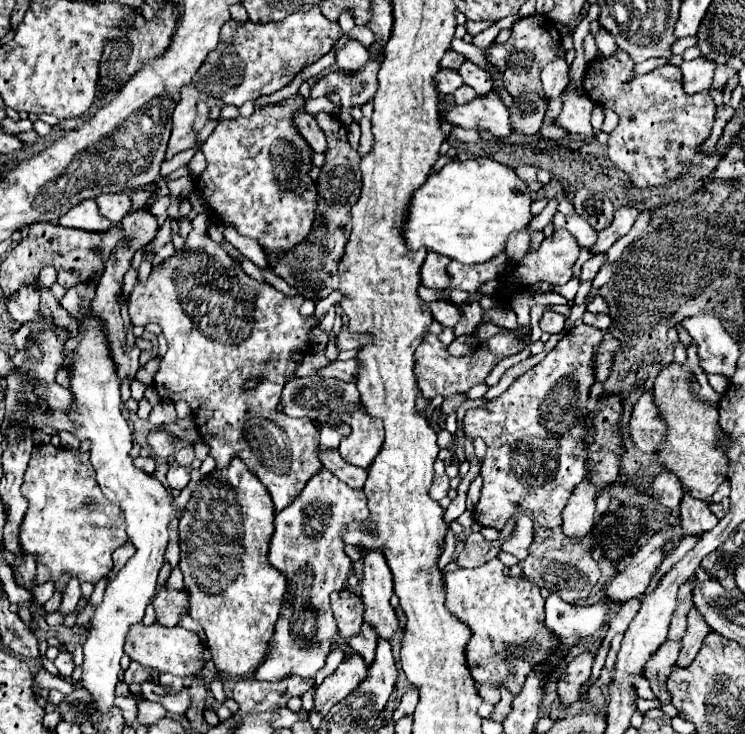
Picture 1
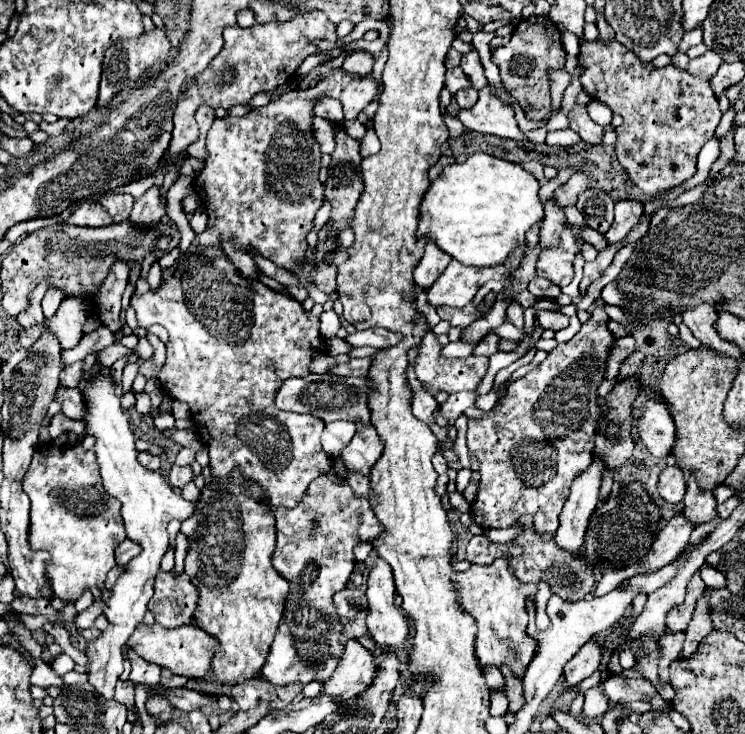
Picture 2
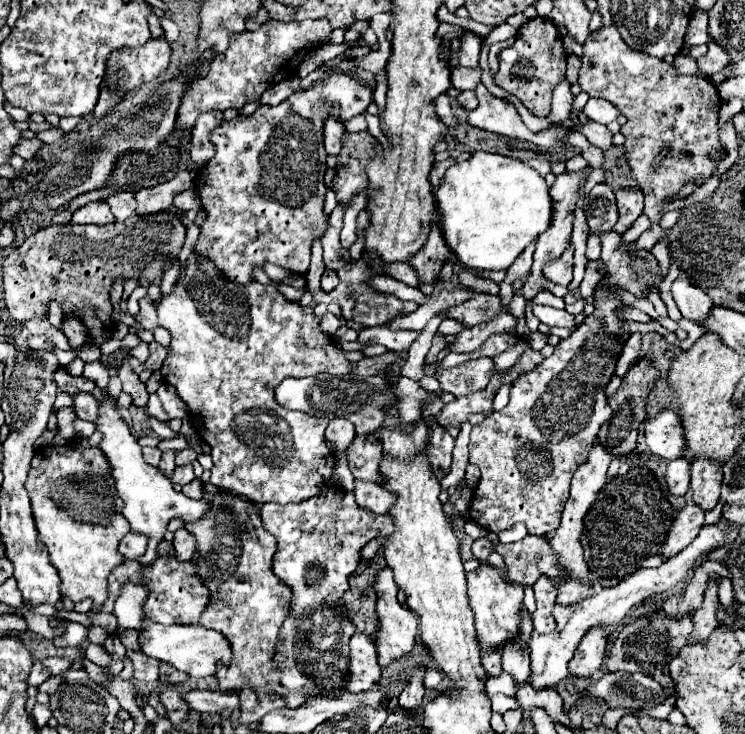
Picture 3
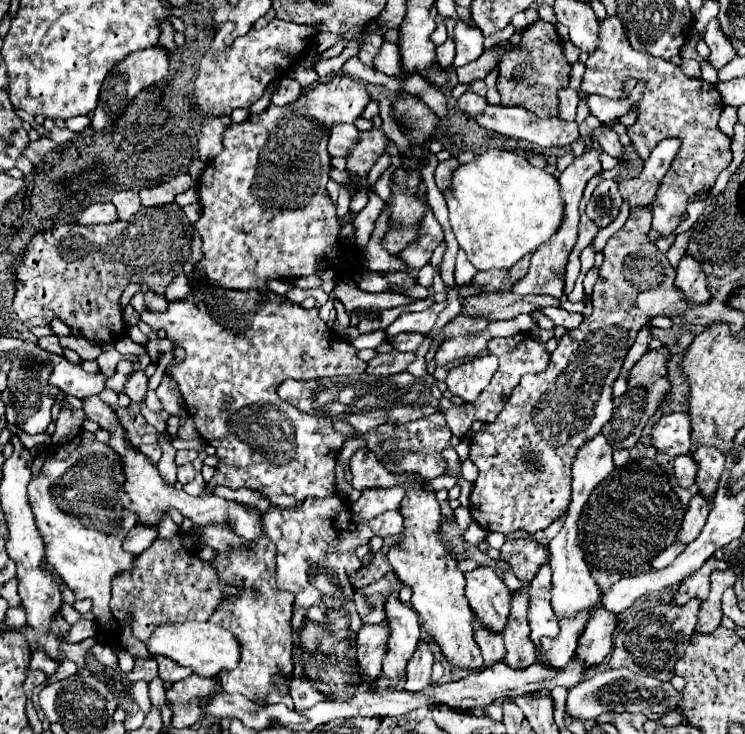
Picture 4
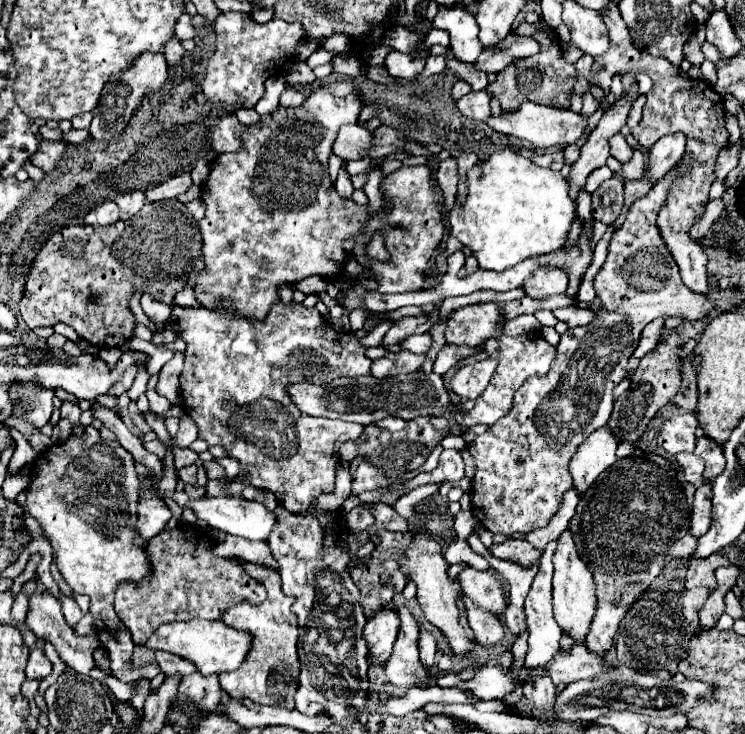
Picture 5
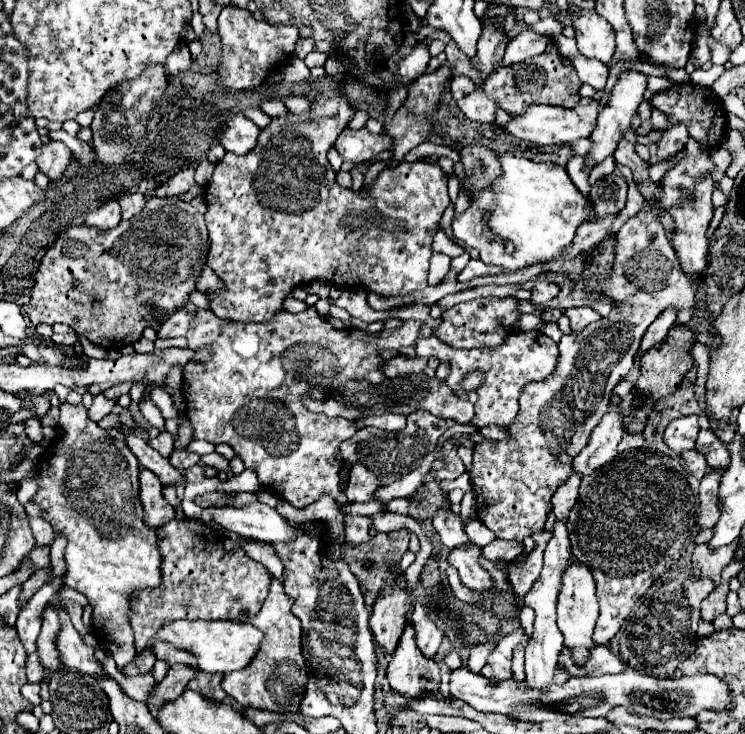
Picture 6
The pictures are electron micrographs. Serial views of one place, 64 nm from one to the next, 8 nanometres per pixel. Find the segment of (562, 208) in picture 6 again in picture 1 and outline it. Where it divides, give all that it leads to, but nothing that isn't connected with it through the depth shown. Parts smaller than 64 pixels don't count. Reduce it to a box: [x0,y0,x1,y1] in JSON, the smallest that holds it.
[402,158,532,264]

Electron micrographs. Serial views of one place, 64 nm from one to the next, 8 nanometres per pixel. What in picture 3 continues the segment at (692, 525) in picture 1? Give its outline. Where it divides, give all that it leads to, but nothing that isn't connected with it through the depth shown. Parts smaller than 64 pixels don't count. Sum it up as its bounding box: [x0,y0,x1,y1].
[690,460,722,512]

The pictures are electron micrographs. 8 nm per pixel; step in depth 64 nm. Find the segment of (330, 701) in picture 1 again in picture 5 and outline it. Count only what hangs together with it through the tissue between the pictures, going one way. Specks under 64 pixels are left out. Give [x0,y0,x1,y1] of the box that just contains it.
[364,608,400,666]

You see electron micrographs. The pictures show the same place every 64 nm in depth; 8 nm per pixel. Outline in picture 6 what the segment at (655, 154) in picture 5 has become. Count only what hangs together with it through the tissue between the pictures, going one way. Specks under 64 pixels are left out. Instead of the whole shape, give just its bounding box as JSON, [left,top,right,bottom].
[656,124,688,162]

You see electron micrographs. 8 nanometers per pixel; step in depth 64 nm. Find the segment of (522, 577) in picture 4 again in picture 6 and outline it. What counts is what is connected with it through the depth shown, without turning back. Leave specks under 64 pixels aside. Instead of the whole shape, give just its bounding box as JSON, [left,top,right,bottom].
[482,540,528,562]

